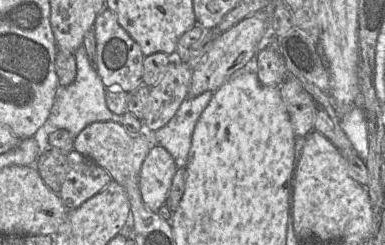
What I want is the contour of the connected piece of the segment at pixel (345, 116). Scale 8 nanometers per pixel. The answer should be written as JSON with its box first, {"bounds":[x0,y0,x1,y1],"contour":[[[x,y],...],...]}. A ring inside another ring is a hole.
{"bounds":[339,107,368,161],"contour":[[[352,107],[339,115],[339,124],[356,153],[365,161],[368,156],[368,126],[362,108]]]}

